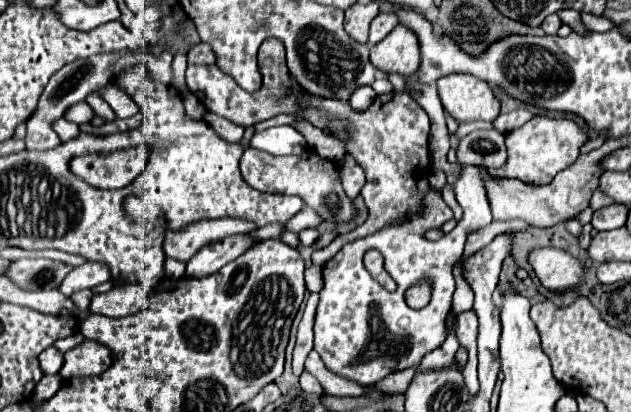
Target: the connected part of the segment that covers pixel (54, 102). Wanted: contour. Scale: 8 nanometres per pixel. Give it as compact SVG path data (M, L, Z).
M120 51L120 52L127 52L127 53L100 53L100 55L92 55L92 57L86 57L86 59L78 59L78 61L72 61L72 63L70 63L70 65L64 65L64 67L62 67L62 69L60 69L60 71L58 71L58 73L54 73L54 75L52 75L52 79L50 79L50 81L48 81L48 85L46 85L46 89L44 89L44 93L42 93L42 97L40 97L40 101L38 101L38 107L36 107L36 111L34 111L34 115L32 115L32 117L30 117L30 119L28 119L28 133L26 133L26 147L28 147L28 149L36 149L36 151L44 151L44 149L54 149L54 147L56 147L56 145L60 145L60 139L58 139L58 135L56 135L56 133L54 133L54 131L52 131L52 127L50 127L50 125L52 125L52 121L54 121L54 119L58 119L58 117L62 117L62 115L64 115L64 111L66 111L66 109L68 109L68 107L70 107L70 105L74 105L74 103L80 103L80 101L84 101L84 99L86 99L86 95L88 95L88 93L92 93L92 91L98 91L98 93L100 93L100 95L102 95L102 97L104 97L104 101L106 101L106 103L108 103L108 105L110 105L110 107L112 107L112 111L114 111L114 113L116 113L116 117L120 118L120 119L124 119L124 118L129 118L132 117L132 115L134 115L134 111L138 111L138 105L136 105L136 103L134 103L134 101L132 101L132 99L130 99L130 97L128 97L128 95L126 95L126 93L124 93L124 91L120 91L120 89L118 89L118 87L116 87L116 81L114 81L114 79L116 79L116 75L118 75L118 73L120 73L120 71L122 71L122 69L124 69L124 67L130 67L130 65L136 65L136 63L144 63L144 65L146 65L146 67L148 67L148 69L150 69L150 73L152 73L152 75L154 75L154 77L158 77L158 79L160 79L160 81L162 81L162 73L170 73L172 75L172 79L173 79L173 74L172 74L172 70L171 70L171 63L170 63L170 55L166 54L165 52L159 54L159 55L154 55L154 53L151 52L131 52L131 51Z

